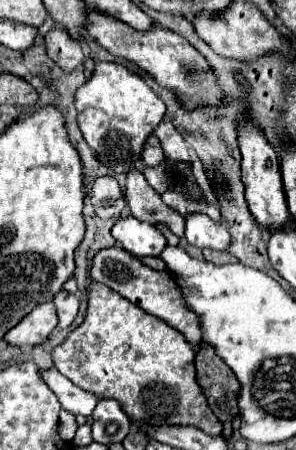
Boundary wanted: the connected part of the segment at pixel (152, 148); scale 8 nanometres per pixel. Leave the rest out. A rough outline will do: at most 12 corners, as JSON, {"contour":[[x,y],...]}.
{"contour":[[156,136],[142,148],[142,164],[158,166],[164,150]]}

